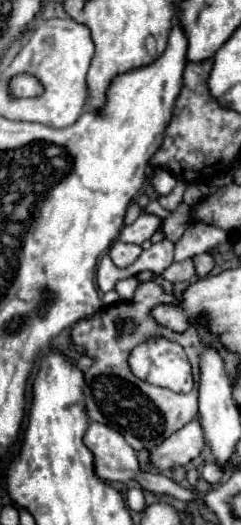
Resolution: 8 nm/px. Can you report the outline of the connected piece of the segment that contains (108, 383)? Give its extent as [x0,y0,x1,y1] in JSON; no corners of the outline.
[71,281,201,451]

